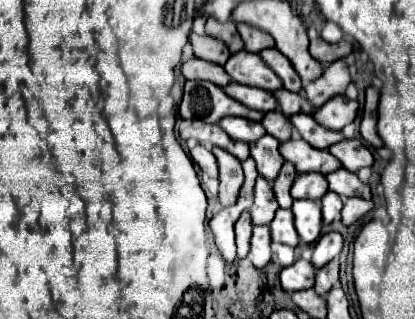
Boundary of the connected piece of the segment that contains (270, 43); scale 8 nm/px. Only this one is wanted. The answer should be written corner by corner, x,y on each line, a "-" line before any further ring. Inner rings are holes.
237,23
237,31
245,41
245,49
251,53
259,53
267,47
275,47
275,41
271,39
271,35
257,29
257,27
251,27
247,23

